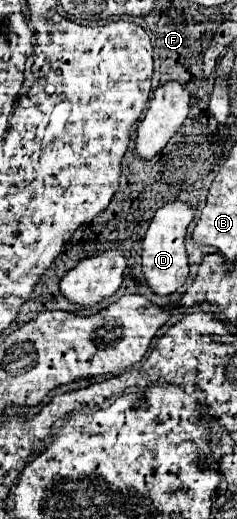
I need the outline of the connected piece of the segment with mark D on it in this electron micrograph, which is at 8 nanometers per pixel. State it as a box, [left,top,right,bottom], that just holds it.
[143,199,193,295]

